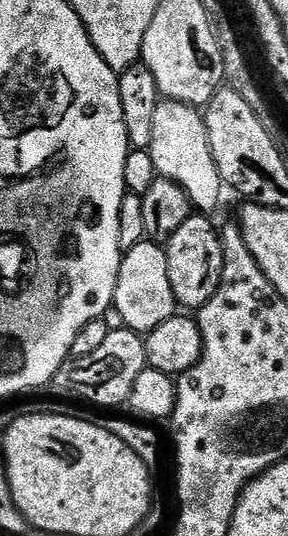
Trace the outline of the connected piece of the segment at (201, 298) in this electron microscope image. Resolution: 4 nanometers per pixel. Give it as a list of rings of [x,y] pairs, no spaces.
[[[194,213],[182,223],[181,228],[170,237],[166,244],[166,270],[170,273],[170,289],[174,289],[174,297],[181,308],[193,307],[199,309],[209,303],[214,293],[220,288],[222,281],[222,265],[224,250],[220,240],[220,231],[211,223],[209,216],[204,213]]]

